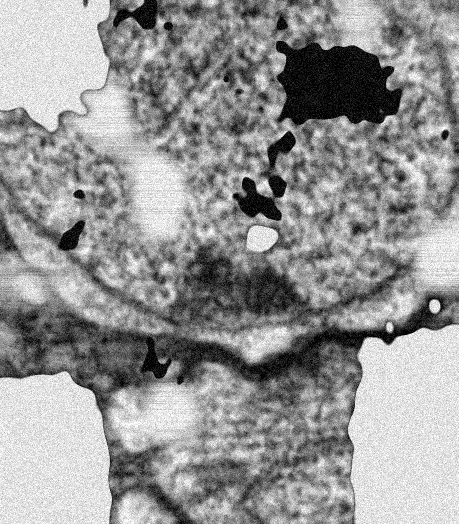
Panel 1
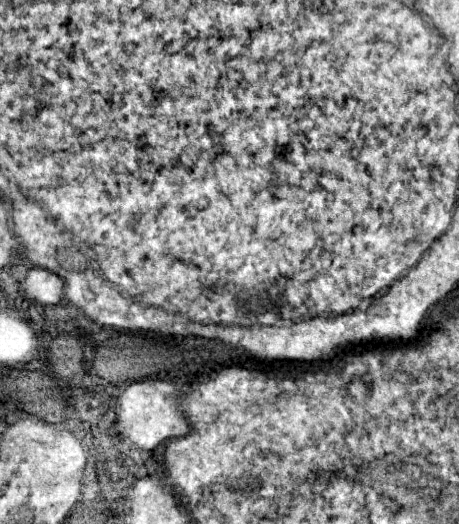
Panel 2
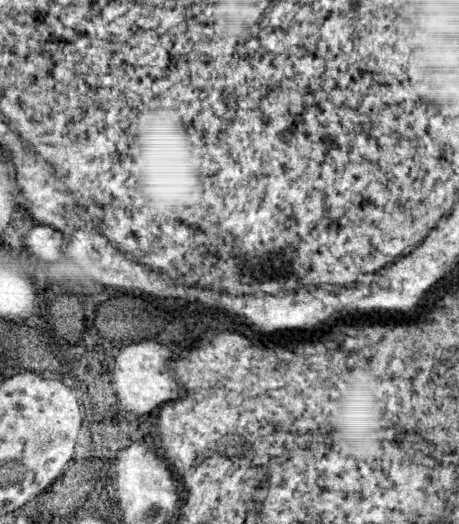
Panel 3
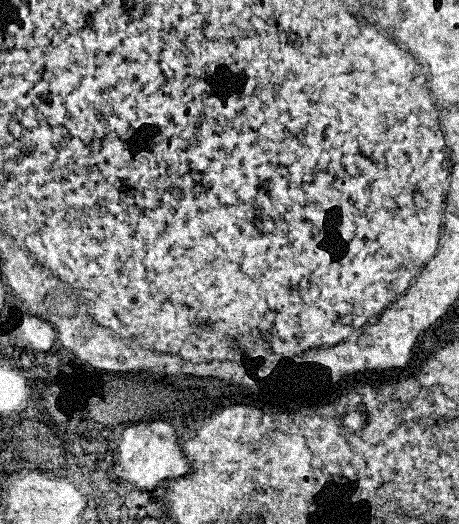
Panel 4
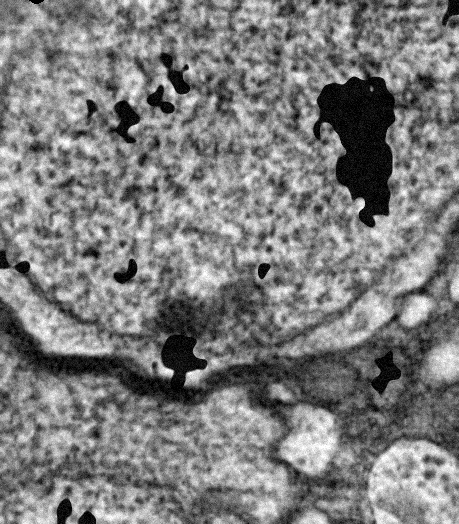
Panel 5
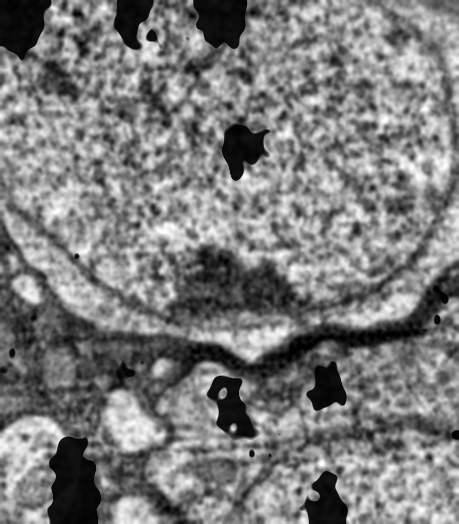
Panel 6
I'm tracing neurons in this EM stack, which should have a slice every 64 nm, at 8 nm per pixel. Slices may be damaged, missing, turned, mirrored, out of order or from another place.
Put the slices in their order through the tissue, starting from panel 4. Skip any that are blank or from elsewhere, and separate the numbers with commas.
4, 2, 3, 5, 1, 6

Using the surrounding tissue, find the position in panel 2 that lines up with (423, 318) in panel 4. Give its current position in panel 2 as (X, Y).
(433, 292)

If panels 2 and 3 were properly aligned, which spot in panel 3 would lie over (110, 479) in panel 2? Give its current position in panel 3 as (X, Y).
(104, 439)

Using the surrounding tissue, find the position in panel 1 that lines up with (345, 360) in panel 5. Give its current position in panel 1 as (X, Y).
(105, 337)

